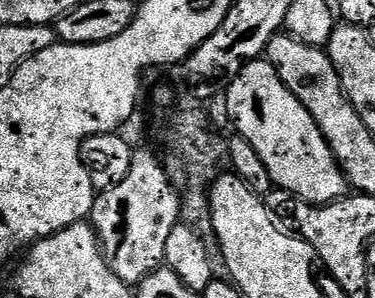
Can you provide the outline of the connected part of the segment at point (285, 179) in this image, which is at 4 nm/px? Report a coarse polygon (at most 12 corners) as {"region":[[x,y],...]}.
{"region":[[265,58],[225,89],[271,181],[312,205],[347,195],[312,114]]}

